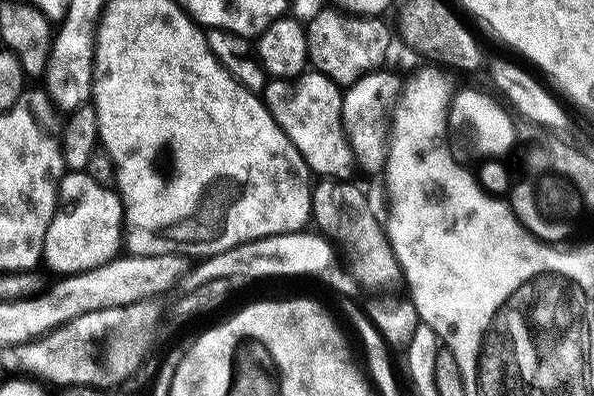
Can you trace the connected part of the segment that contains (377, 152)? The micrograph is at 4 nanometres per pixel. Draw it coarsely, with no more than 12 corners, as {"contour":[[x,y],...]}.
{"contour":[[388,69],[343,91],[343,128],[358,170],[387,166],[404,80]]}

